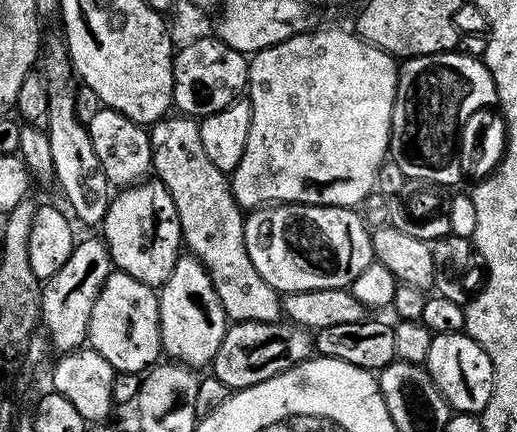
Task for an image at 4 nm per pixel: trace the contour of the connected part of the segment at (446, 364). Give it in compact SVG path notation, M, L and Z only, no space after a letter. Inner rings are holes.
M467 332L432 335L426 369L430 380L434 380L438 392L442 392L455 413L484 414L486 404L490 404L490 396L494 392L494 364Z

